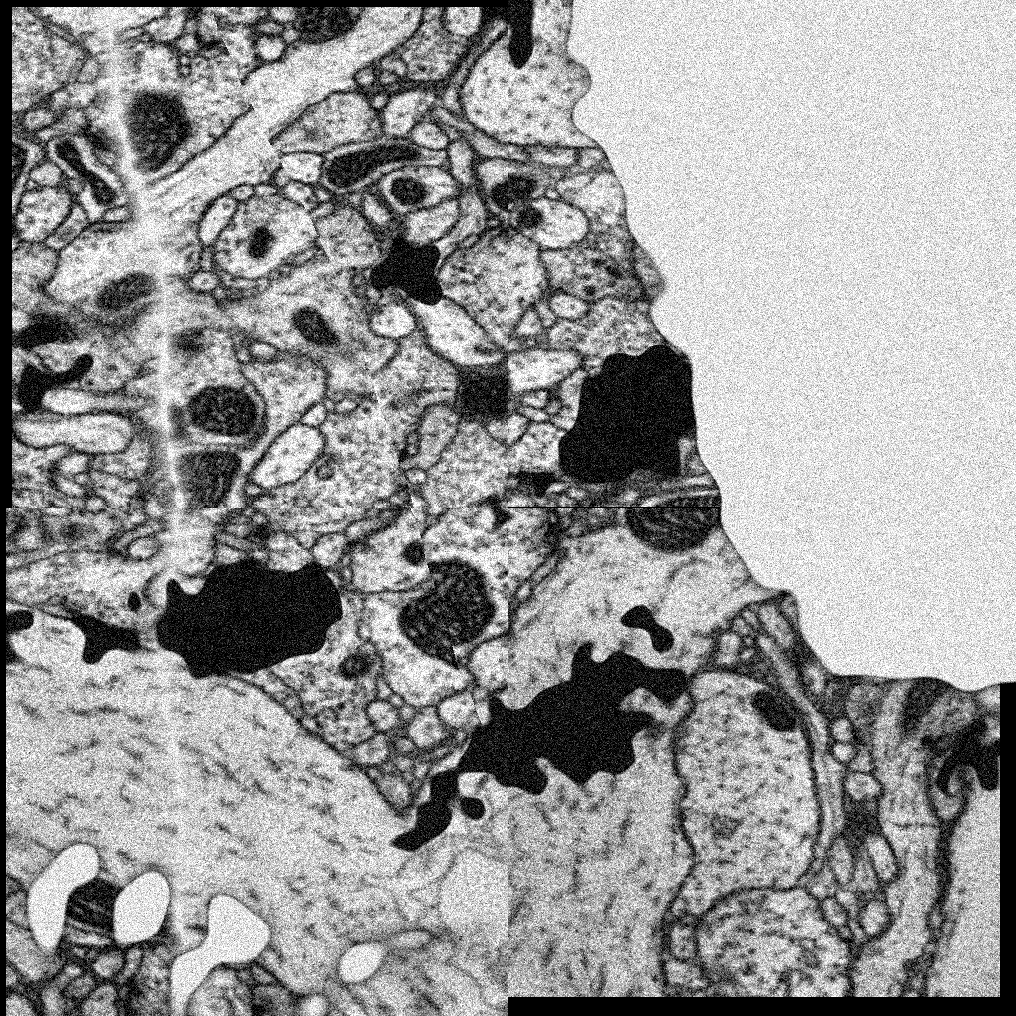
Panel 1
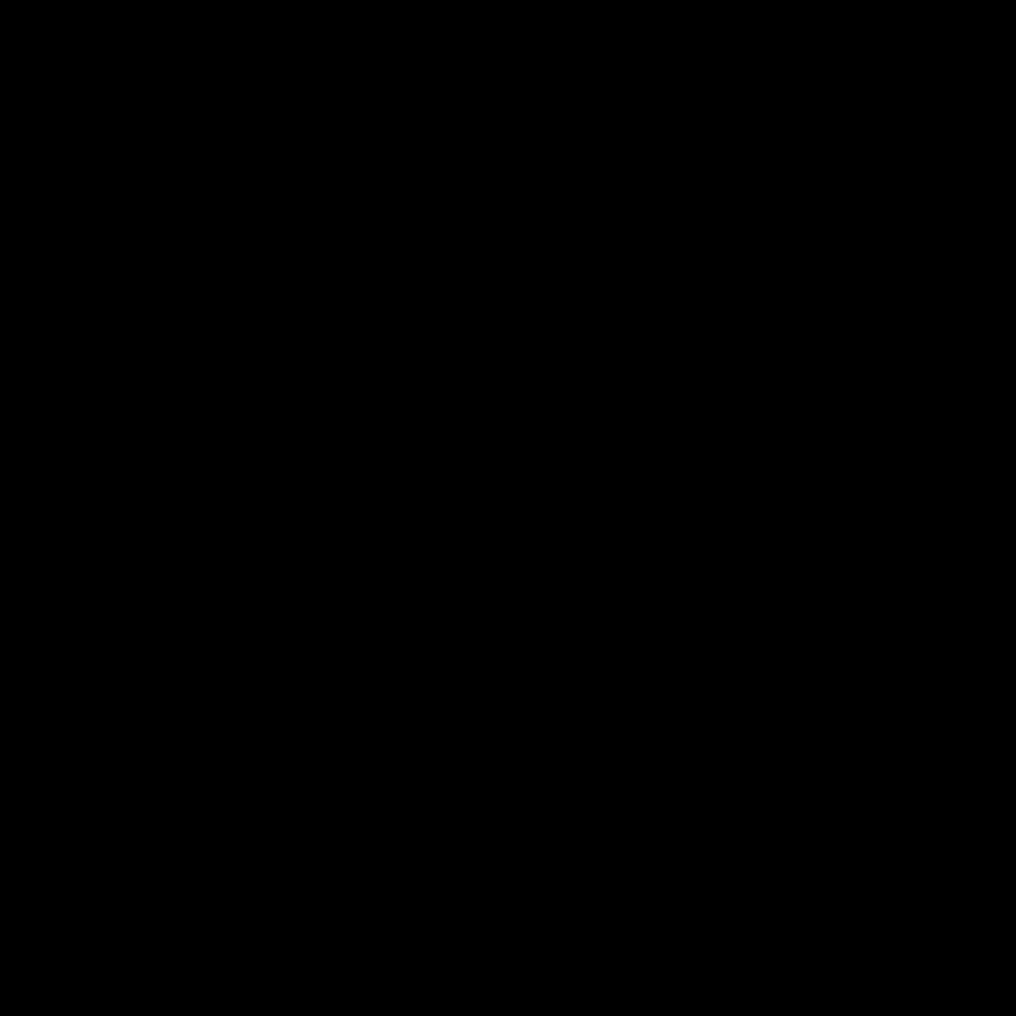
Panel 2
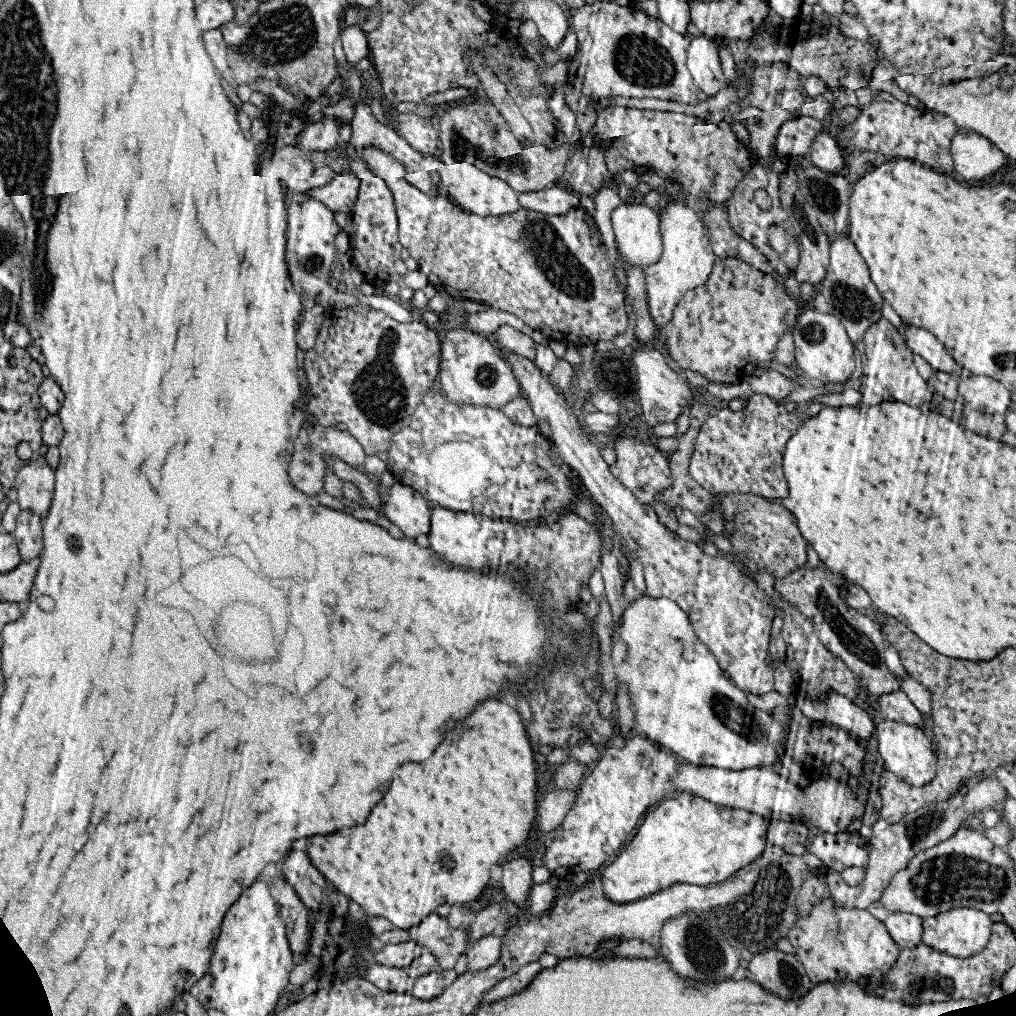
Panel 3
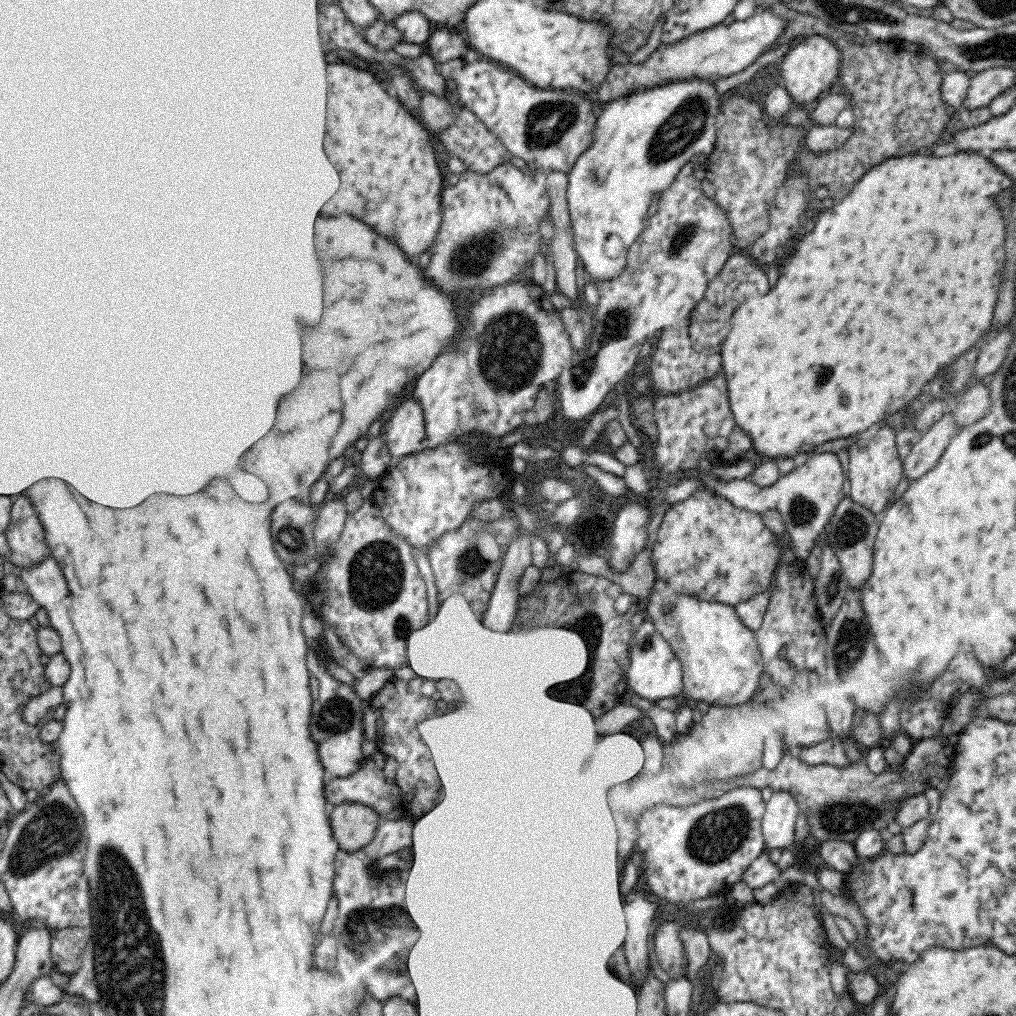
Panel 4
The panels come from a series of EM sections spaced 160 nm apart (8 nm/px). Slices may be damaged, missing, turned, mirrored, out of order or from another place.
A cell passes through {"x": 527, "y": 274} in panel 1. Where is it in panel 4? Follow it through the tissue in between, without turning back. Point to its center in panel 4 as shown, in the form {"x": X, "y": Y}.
{"x": 706, "y": 549}

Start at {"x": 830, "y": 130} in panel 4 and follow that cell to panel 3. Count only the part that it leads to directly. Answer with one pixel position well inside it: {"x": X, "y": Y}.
{"x": 857, "y": 641}

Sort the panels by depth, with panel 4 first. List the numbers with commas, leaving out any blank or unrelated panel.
4, 3, 1

